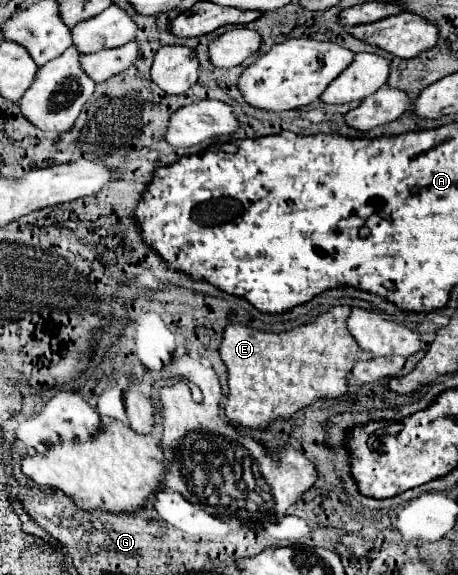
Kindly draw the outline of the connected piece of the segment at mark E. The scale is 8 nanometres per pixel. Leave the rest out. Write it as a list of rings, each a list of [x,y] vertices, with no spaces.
[[[333,306],[319,314],[313,322],[287,332],[265,332],[247,324],[227,324],[221,340],[221,360],[227,366],[229,396],[225,396],[225,416],[247,428],[265,428],[275,418],[289,418],[297,410],[313,404],[317,398],[339,398],[347,390],[347,372],[353,368],[353,360],[371,358],[371,352],[361,350],[353,334],[347,330],[349,306]]]

